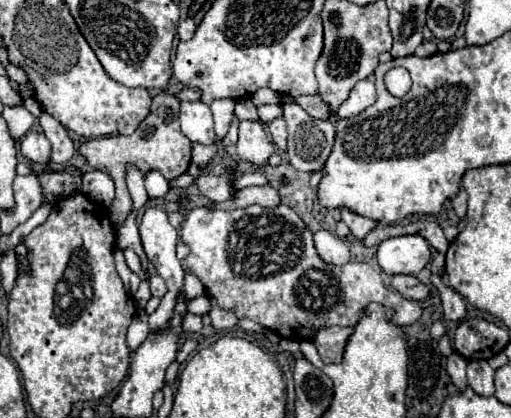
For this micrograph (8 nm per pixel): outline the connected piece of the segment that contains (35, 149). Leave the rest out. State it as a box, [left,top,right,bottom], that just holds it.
[20,132,50,162]

